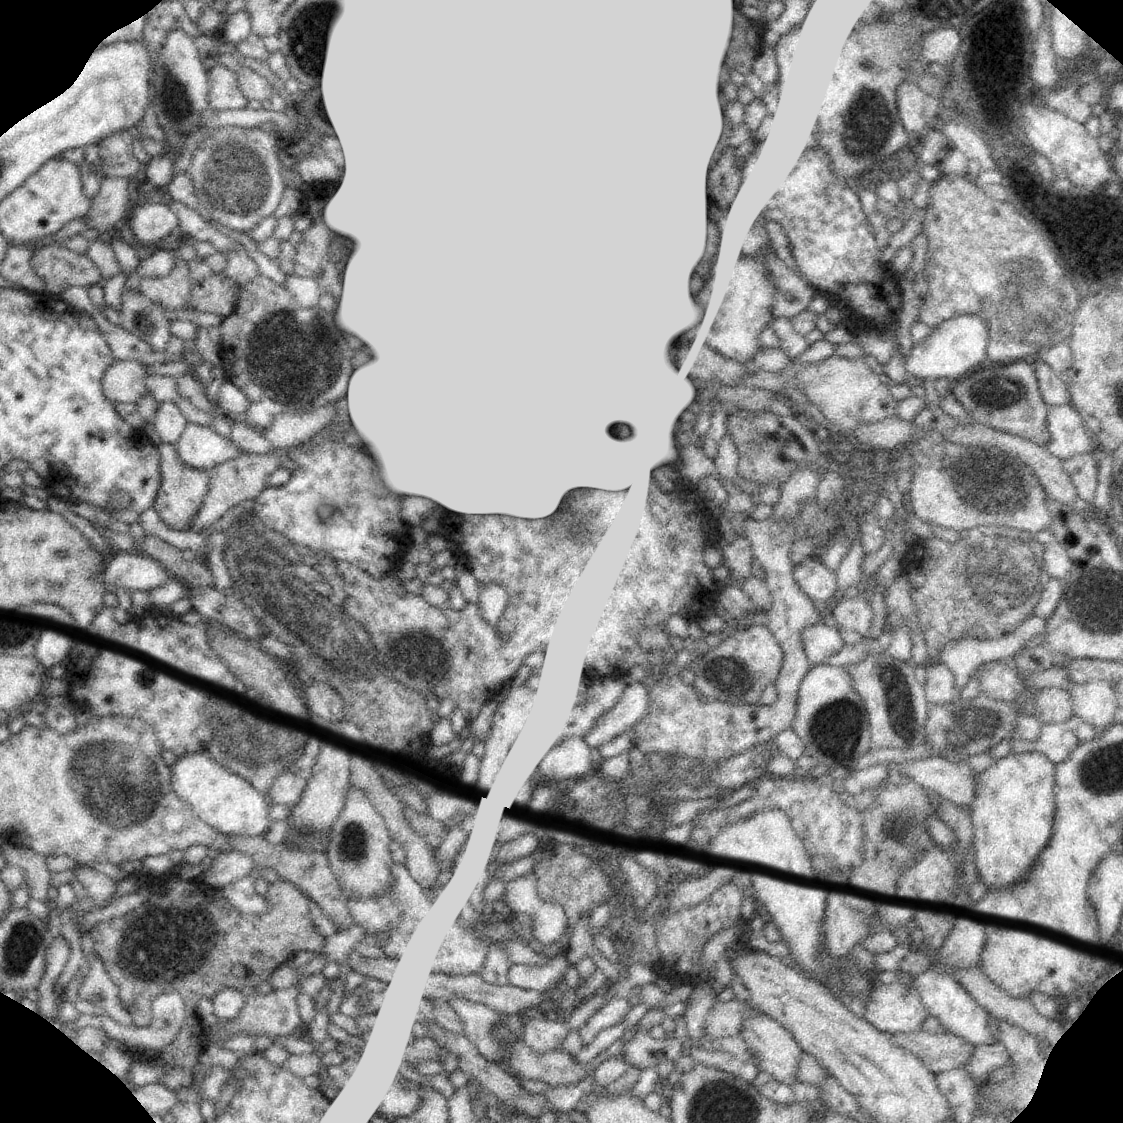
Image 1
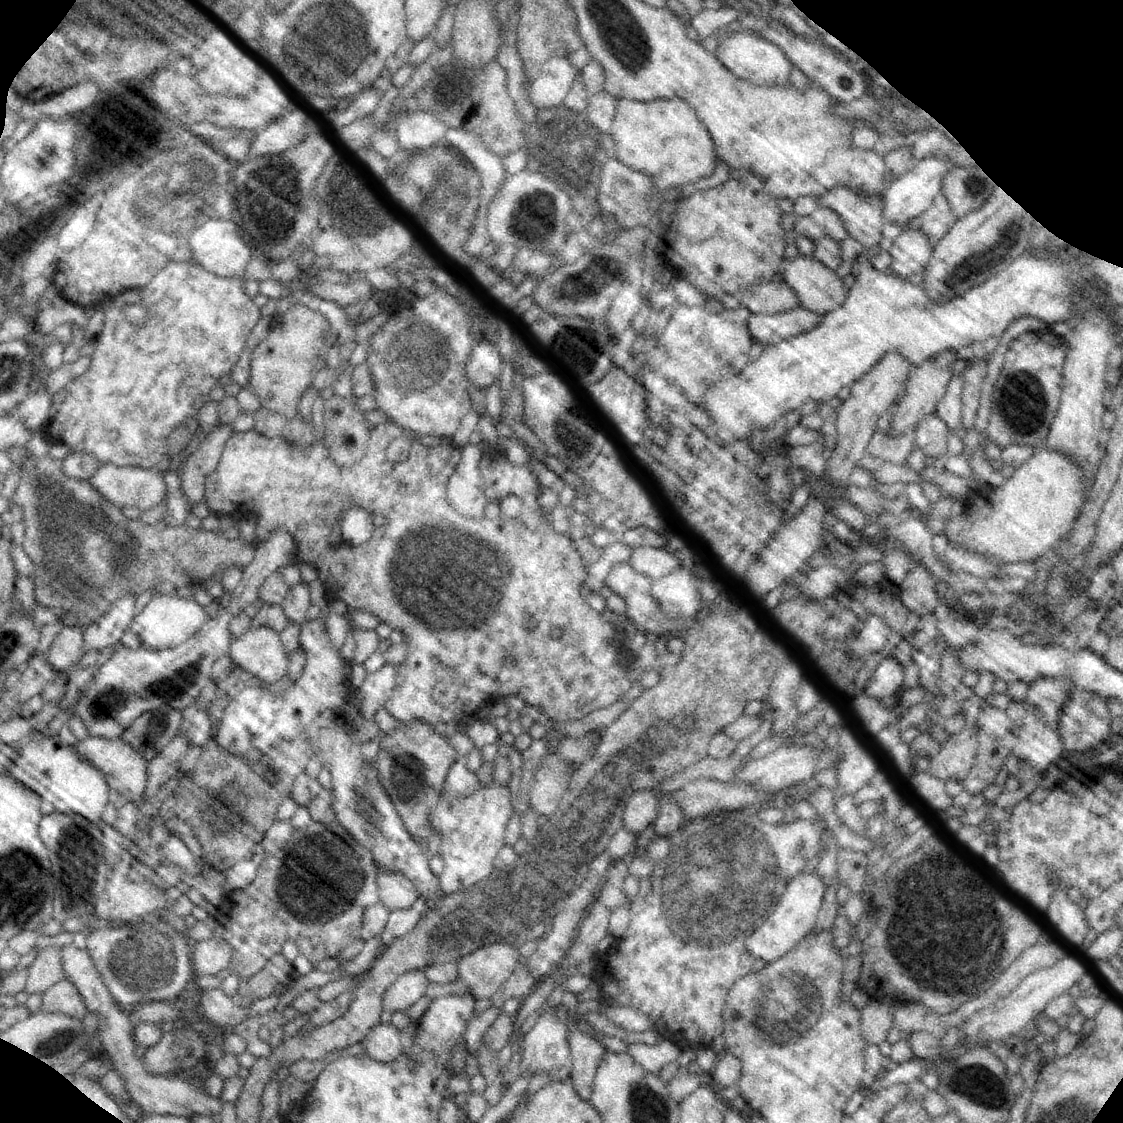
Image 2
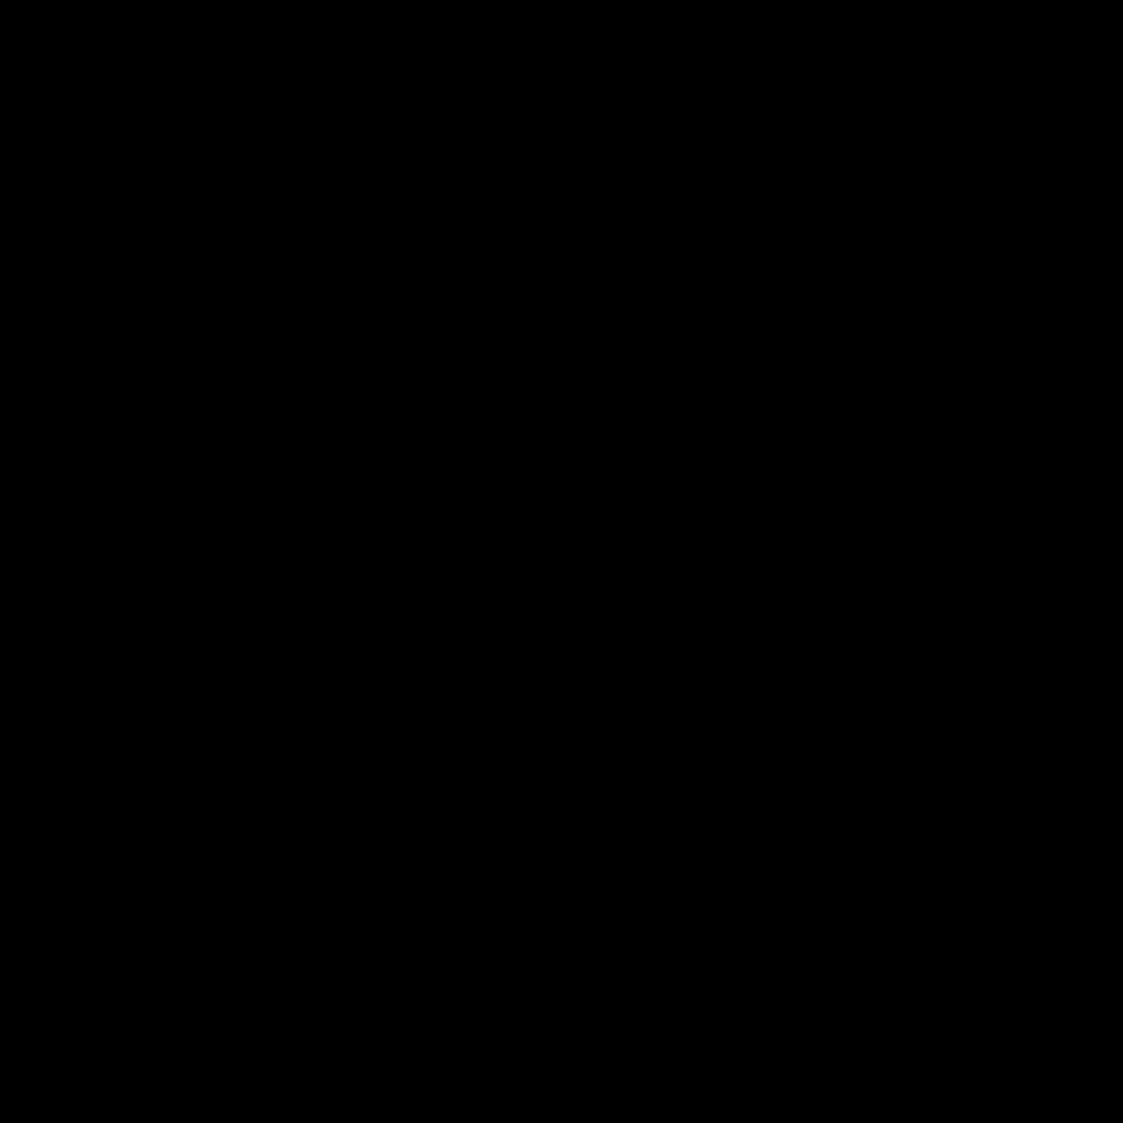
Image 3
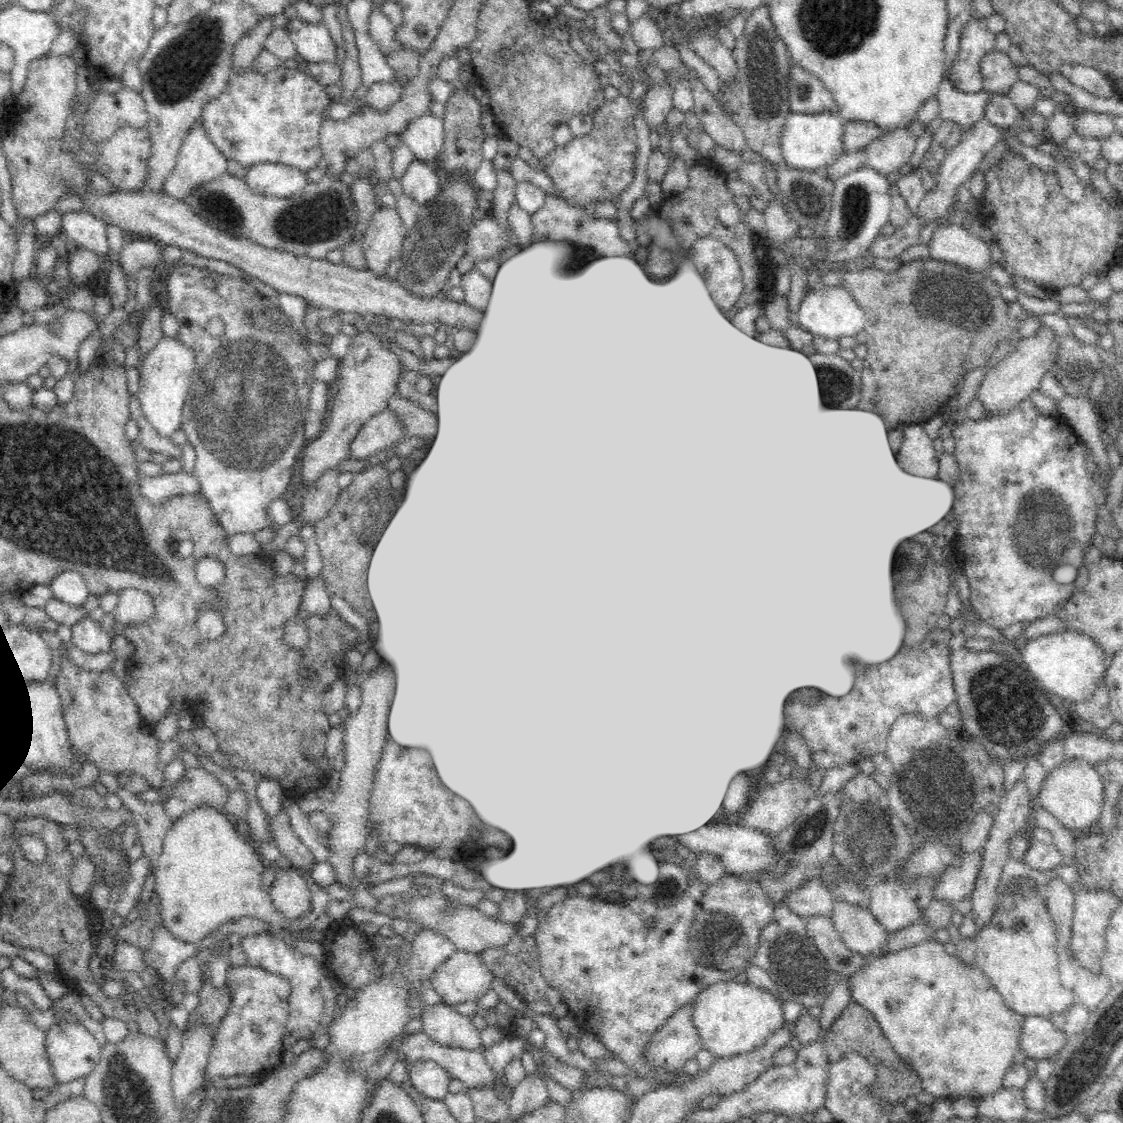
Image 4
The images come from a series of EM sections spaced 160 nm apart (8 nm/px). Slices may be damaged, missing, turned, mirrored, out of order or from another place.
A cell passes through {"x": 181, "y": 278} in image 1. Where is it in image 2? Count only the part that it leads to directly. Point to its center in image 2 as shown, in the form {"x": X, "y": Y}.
{"x": 216, "y": 1006}

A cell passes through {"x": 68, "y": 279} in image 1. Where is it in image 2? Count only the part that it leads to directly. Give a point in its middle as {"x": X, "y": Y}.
{"x": 664, "y": 729}

